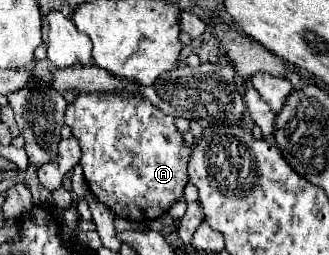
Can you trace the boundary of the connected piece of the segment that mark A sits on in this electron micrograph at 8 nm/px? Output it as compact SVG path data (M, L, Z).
M126 92L78 94L74 102L68 104L66 124L72 128L72 134L80 142L80 166L84 168L84 178L90 192L116 216L132 222L152 222L164 216L174 202L184 200L184 188L188 184L188 158L196 146L188 146L178 132L174 118L162 114L148 100Z

